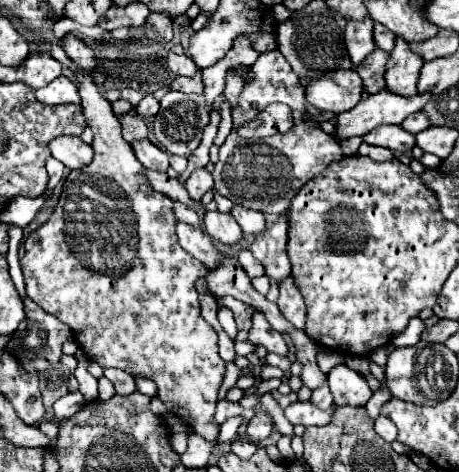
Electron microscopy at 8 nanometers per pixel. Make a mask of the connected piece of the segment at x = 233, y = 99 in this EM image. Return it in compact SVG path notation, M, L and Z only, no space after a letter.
M226 75L226 89L224 89L224 95L228 99L228 103L232 105L232 109L238 105L238 95L242 93L242 87L244 87L244 81L236 75Z

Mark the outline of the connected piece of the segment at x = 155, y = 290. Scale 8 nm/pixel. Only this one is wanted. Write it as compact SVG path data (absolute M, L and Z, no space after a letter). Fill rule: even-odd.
M66 35L64 37L64 45L62 49L66 51L66 55L70 59L74 59L78 63L80 69L84 71L78 71L76 77L80 79L80 97L82 97L82 109L84 109L84 117L86 121L90 123L92 131L94 131L94 141L92 141L92 147L94 147L94 159L90 165L82 167L82 169L74 169L70 171L70 175L64 179L64 185L62 185L62 193L60 193L60 199L58 199L58 205L54 207L50 219L40 225L34 233L28 235L24 247L26 247L26 255L22 257L22 273L24 273L24 283L26 283L26 293L28 297L38 303L44 311L56 315L62 323L66 323L74 335L76 335L76 341L78 345L82 347L82 351L88 355L88 359L96 361L100 367L118 367L118 369L124 369L128 373L134 373L134 375L140 375L140 377L146 377L146 379L152 379L156 385L158 385L158 397L160 401L168 407L170 413L182 417L192 429L196 435L208 439L208 441L216 441L216 435L218 435L218 427L216 423L212 423L212 411L216 409L216 403L218 403L218 389L224 381L224 373L226 373L226 363L224 359L218 355L218 335L216 331L204 321L204 317L200 315L200 293L196 291L196 279L200 277L206 277L208 275L208 269L204 267L204 263L200 263L198 259L194 259L192 255L188 255L188 251L184 251L178 243L178 237L176 237L176 217L174 217L174 211L172 211L172 199L168 199L166 195L158 193L152 189L152 185L148 183L148 177L146 177L146 169L140 167L140 161L136 159L130 143L122 137L122 125L120 121L114 117L112 113L112 105L102 97L100 89L94 85L92 77L88 75L90 71L94 71L96 67L96 55L94 51L84 45L78 37L74 35Z

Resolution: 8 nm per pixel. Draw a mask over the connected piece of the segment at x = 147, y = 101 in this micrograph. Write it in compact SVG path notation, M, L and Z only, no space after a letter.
M148 95L148 97L144 97L142 101L140 101L140 105L134 109L140 117L154 117L156 113L158 113L158 107L160 107L160 103L158 103L158 99L154 99L152 95Z

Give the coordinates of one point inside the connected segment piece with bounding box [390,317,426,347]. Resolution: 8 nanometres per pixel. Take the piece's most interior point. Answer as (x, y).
(410, 335)

